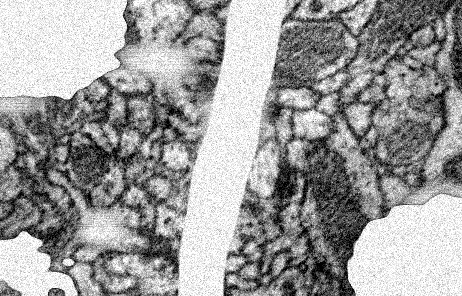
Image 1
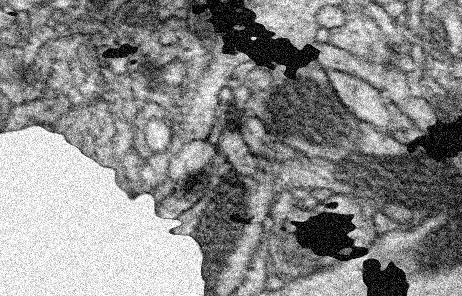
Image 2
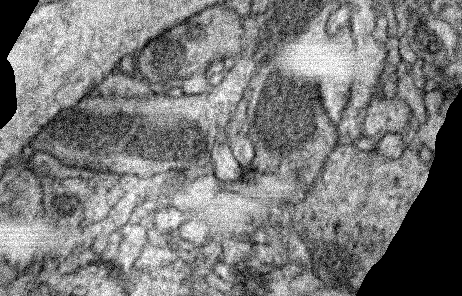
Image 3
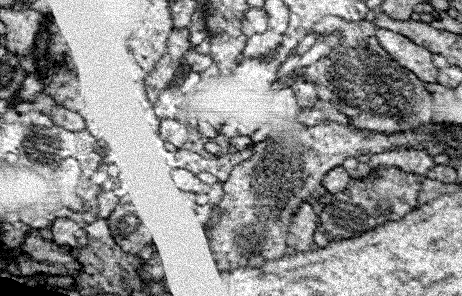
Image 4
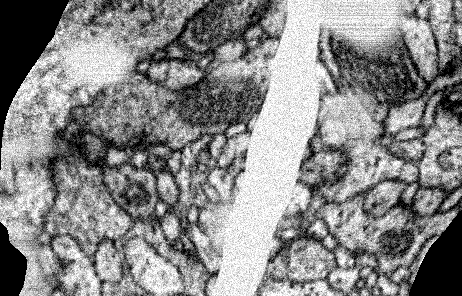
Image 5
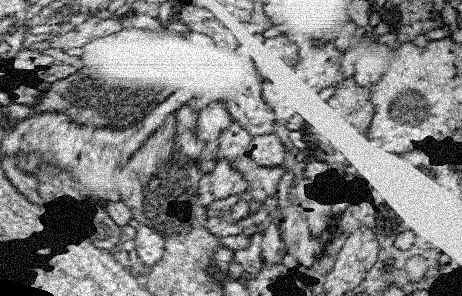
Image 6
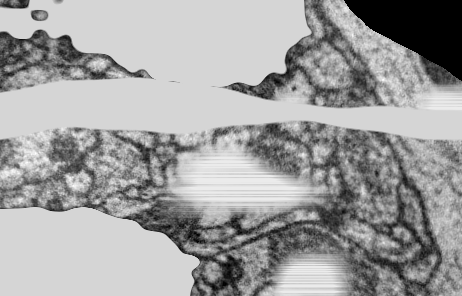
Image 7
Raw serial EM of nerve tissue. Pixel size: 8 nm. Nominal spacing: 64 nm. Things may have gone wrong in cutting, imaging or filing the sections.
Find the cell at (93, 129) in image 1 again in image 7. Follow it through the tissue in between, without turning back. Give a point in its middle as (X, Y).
(78, 181)

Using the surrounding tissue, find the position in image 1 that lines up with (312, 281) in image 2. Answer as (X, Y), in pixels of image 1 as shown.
(435, 148)

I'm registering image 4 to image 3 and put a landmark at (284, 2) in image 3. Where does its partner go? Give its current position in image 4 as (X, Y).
(457, 152)

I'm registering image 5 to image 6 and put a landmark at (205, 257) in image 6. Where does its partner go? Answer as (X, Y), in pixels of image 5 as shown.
(160, 129)

